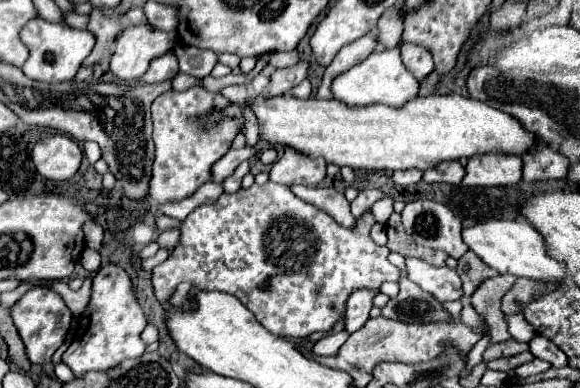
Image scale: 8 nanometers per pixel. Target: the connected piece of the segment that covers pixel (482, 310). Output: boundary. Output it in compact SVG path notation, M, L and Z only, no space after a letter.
M496 276L496 278L490 278L490 280L482 282L482 286L470 298L474 310L488 324L492 342L506 342L506 340L512 338L508 334L508 326L506 326L504 314L500 310L500 300L512 288L514 282L516 282L514 276Z

